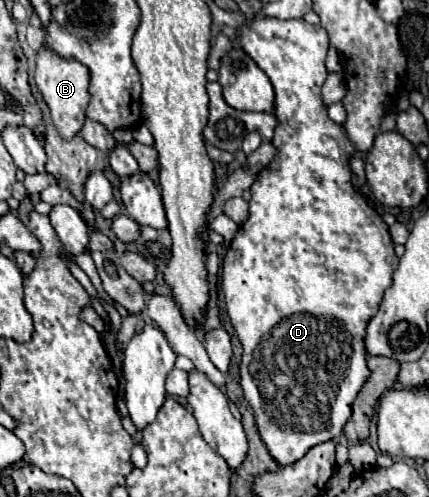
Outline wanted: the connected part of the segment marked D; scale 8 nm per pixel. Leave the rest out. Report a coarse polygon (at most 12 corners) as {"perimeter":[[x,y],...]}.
{"perimeter":[[254,17],[274,161],[222,263],[280,465],[336,439],[392,285],[320,99],[328,33]]}

